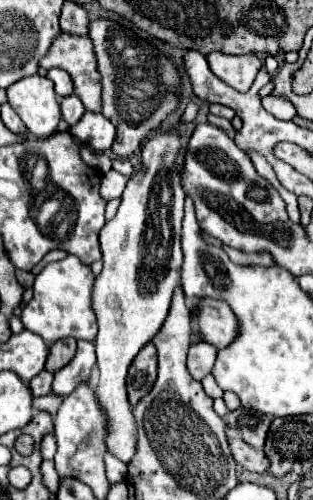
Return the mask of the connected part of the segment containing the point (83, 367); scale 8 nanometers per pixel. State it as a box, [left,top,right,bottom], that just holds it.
[52,339,96,397]

